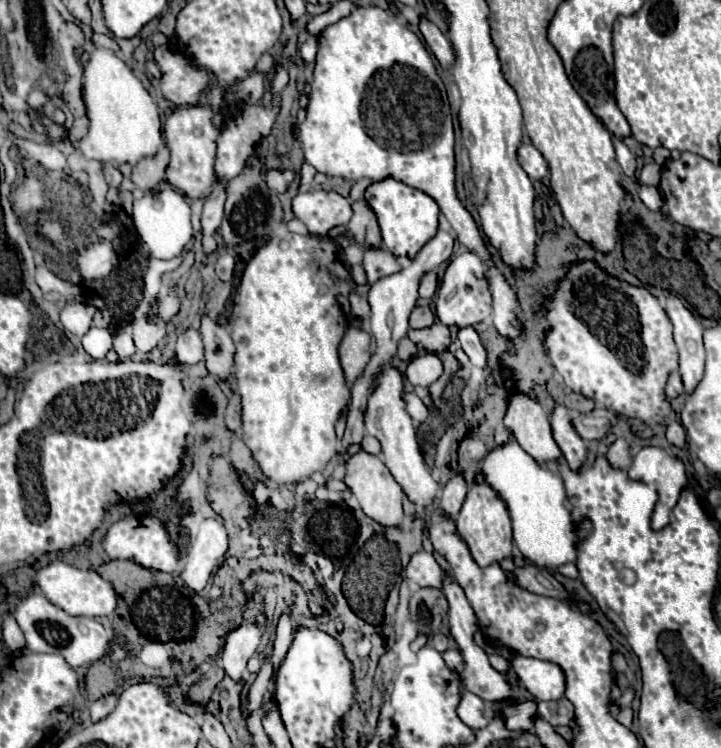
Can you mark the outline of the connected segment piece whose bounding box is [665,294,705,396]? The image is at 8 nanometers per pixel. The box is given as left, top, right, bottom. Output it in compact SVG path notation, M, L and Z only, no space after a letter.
M675 294L667 296L665 310L673 322L673 338L679 348L679 372L683 378L685 394L689 396L703 378L705 364L705 348L701 338L703 326L699 318Z

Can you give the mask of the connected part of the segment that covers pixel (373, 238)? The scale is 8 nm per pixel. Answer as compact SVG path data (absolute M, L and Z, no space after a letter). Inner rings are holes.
M361 198L357 202L351 202L351 208L353 208L353 218L349 220L347 230L355 236L355 240L361 246L379 246L381 244L379 224L367 200Z

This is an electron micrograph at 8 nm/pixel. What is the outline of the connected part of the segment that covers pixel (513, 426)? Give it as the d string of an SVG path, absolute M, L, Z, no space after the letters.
M513 394L509 400L505 426L519 442L519 446L539 464L559 462L563 458L559 446L551 436L549 418L535 400L521 394Z

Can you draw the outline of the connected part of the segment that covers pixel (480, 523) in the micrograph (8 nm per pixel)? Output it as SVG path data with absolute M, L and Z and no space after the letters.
M487 482L471 486L455 524L457 524L459 536L467 542L471 556L479 566L489 566L493 562L501 562L503 558L511 556L511 550L513 550L511 516L503 498Z

